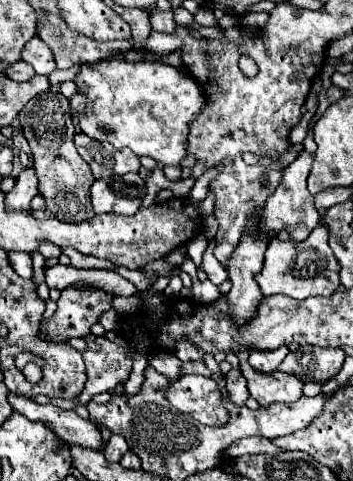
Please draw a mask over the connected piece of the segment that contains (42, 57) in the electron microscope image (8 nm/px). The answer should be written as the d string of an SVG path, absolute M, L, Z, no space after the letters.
M34 37L30 45L24 49L24 61L30 63L38 75L48 76L56 69L50 48L44 45L38 37Z

